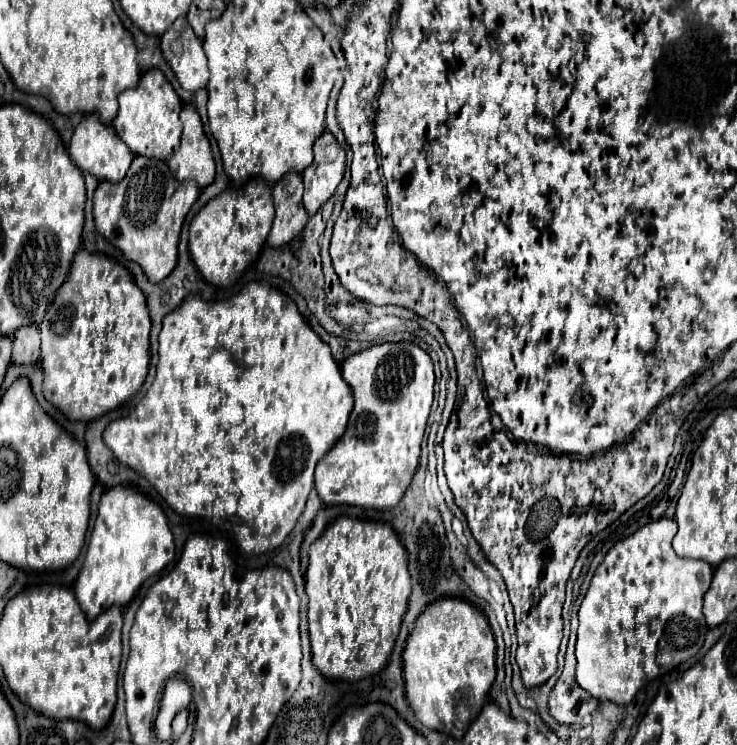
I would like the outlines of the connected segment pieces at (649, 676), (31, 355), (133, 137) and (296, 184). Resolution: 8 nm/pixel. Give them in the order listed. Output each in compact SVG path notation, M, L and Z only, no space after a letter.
M659 518L639 528L629 538L617 542L595 570L589 590L579 608L577 628L577 684L595 698L605 698L615 704L629 704L647 682L659 676L655 654L659 650L673 652L675 664L683 664L697 656L705 644L707 622L701 612L703 596L711 586L713 568L703 560L683 562L671 548L677 524L671 518Z
M37 326L19 328L13 336L13 362L15 364L33 364L39 360L39 330Z
M147 70L141 76L141 82L137 88L131 88L119 94L119 112L113 120L113 126L119 138L131 148L133 154L165 160L171 156L171 152L175 152L175 148L179 148L181 108L183 108L183 102L173 90L173 86L167 82L165 74L161 70Z
M287 172L275 186L273 186L273 200L275 200L275 220L269 232L267 244L271 248L279 248L295 238L307 224L309 214L303 208L303 180L297 172Z

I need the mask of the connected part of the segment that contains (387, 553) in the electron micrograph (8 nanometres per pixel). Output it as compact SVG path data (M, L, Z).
M341 516L311 544L309 568L305 576L309 598L309 636L313 664L327 678L359 680L385 668L397 640L401 620L407 610L411 582L407 572L407 552L395 530L385 522L365 522Z

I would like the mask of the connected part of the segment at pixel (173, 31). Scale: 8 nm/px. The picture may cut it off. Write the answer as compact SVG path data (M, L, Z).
M187 18L177 20L163 36L161 36L161 50L169 66L173 68L179 84L195 92L207 86L209 80L209 66L207 56L203 52L203 40L191 32Z

